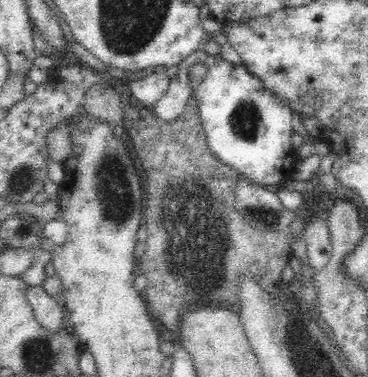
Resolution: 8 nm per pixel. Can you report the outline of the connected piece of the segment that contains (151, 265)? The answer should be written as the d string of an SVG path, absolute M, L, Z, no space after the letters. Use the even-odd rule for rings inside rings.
M139 108L141 108L141 110L139 110L139 120L131 126L129 134L125 136L129 142L129 148L136 158L139 170L141 171L141 186L144 194L142 202L144 212L143 224L146 227L147 238L145 240L145 253L138 261L138 267L141 269L141 272L144 272L145 277L147 277L148 283L142 295L149 316L159 320L159 322L170 331L175 331L177 333L179 330L179 322L181 322L181 315L179 315L179 312L181 312L185 306L191 304L194 306L203 306L203 304L205 304L205 306L207 306L207 304L209 304L209 306L223 306L224 304L222 303L225 303L225 306L235 307L237 304L237 292L239 292L239 284L241 284L243 275L253 275L264 290L268 292L278 292L279 286L277 286L277 283L281 278L282 269L286 265L286 262L290 260L290 256L286 253L287 249L290 248L288 242L289 233L287 231L260 231L247 224L245 219L238 213L234 206L233 192L236 187L236 182L239 180L239 172L231 167L231 165L221 162L208 147L205 133L201 128L201 119L199 119L198 109L187 108L176 121L171 121L161 126L161 120L157 118L157 113L155 113L153 108Z

